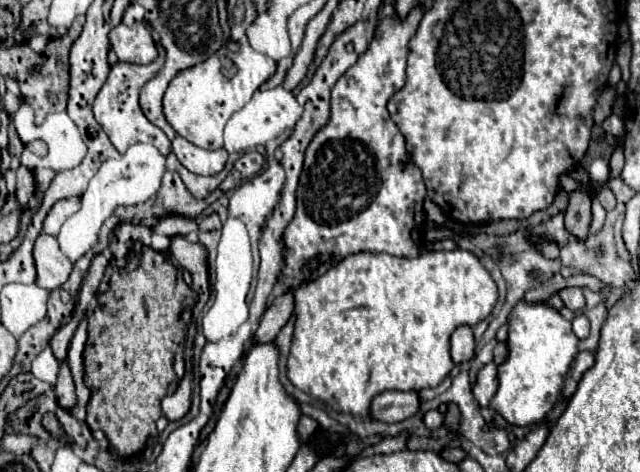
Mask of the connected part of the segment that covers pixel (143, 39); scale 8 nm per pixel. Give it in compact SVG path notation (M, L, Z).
M135 22L133 26L119 24L111 30L109 40L121 62L149 64L157 58L157 48L145 22Z

